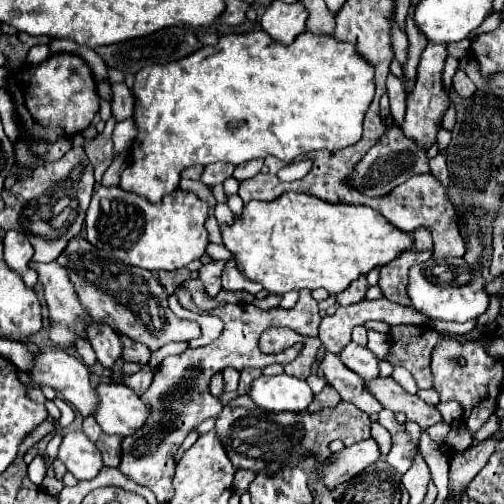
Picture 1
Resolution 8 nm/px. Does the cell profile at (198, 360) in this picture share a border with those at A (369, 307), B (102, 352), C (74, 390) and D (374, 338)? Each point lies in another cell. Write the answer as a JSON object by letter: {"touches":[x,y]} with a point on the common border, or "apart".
{"A":{"touches":[318,327]},"B":"apart","C":"apart","D":"apart"}

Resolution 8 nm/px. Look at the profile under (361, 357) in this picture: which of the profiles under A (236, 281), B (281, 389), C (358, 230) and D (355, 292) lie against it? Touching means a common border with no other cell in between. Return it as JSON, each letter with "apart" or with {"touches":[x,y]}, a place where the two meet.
{"A":"apart","B":"apart","C":"apart","D":"apart"}

